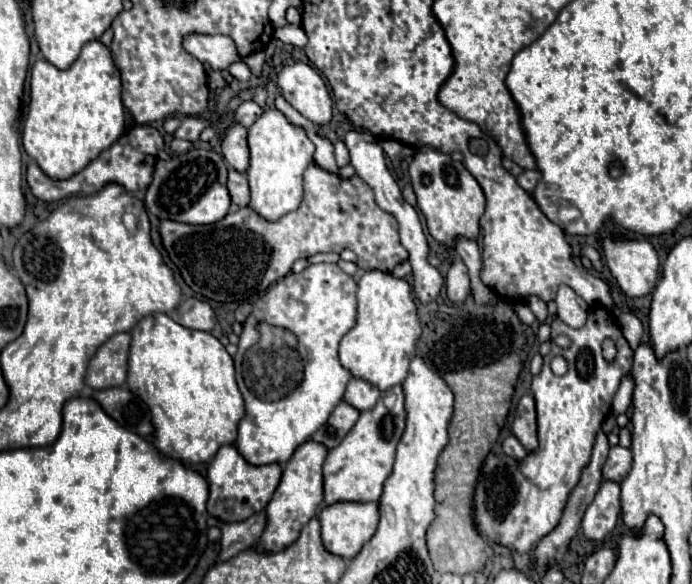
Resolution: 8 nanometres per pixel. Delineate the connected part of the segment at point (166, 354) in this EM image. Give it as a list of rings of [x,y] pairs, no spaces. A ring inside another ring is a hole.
[[[150,314],[146,318],[142,318],[134,328],[132,328],[132,342],[130,342],[130,354],[128,354],[128,388],[140,396],[150,412],[152,412],[152,422],[154,422],[154,428],[156,428],[156,448],[166,454],[166,456],[172,456],[184,464],[200,464],[200,462],[208,462],[220,446],[224,444],[234,444],[236,442],[236,426],[238,426],[238,420],[244,416],[244,400],[242,400],[242,394],[236,386],[236,378],[234,378],[234,360],[232,356],[226,352],[226,348],[222,346],[222,342],[212,334],[212,332],[202,332],[202,330],[190,330],[178,322],[174,322],[168,314]]]

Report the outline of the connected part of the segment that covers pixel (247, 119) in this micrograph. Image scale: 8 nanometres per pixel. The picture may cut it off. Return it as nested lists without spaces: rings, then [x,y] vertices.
[[[242,102],[238,108],[236,108],[236,112],[234,112],[234,116],[236,116],[236,122],[240,122],[242,126],[252,126],[252,122],[258,118],[262,114],[262,108],[256,104],[256,102]]]

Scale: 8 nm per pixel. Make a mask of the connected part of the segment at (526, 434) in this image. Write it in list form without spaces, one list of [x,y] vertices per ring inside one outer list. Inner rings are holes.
[[[526,394],[520,398],[516,406],[516,416],[514,416],[514,436],[520,440],[520,444],[528,450],[534,452],[538,448],[538,426],[536,426],[536,404],[534,396]]]

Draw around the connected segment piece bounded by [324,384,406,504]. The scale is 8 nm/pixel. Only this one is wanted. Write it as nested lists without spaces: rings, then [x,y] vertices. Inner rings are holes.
[[[398,384],[392,390],[382,392],[378,404],[370,412],[362,412],[354,428],[344,436],[344,440],[328,452],[328,458],[324,462],[324,502],[332,504],[340,500],[378,500],[382,494],[382,484],[392,472],[394,452],[404,428],[404,392]]]

